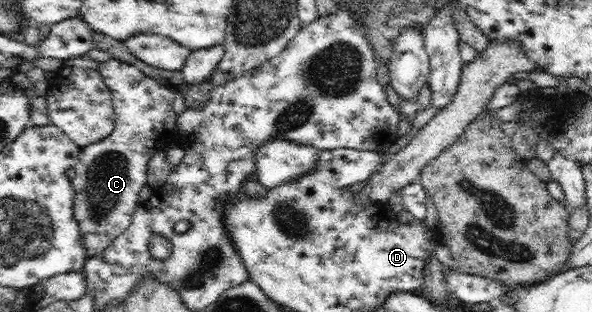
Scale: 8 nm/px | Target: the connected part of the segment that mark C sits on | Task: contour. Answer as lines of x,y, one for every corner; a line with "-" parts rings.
111,58
100,63
98,71
112,96
115,120
112,133
86,147
81,148
78,163
74,166
74,218
80,225
81,235
86,244
88,258
102,255
121,233
124,233
132,223
132,219
139,203
140,190
147,185
148,164
156,151
163,150
167,144
177,136
175,129
178,115
173,110
175,91
162,87
160,82
146,76
135,65
124,63

